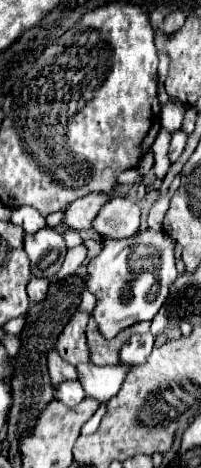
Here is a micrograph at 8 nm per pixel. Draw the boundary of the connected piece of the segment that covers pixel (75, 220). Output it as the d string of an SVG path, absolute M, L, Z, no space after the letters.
M116 189L112 193L90 193L78 201L74 201L64 213L66 213L66 221L64 227L72 227L76 231L82 229L90 229L94 217L98 215L98 211L102 209L104 201L112 199L114 193L118 193Z

